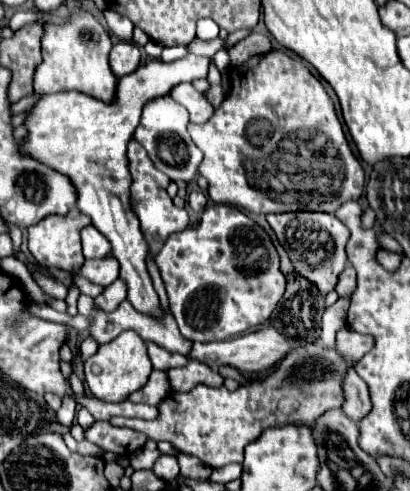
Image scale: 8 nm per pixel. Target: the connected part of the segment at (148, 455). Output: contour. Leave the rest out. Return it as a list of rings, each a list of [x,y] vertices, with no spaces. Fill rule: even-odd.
[[[142,448],[130,455],[130,465],[134,470],[140,469],[151,469],[154,465],[154,462],[162,455],[162,453],[156,450],[148,450]]]

